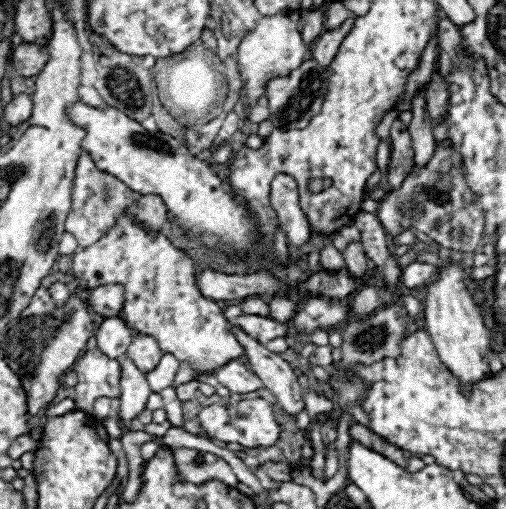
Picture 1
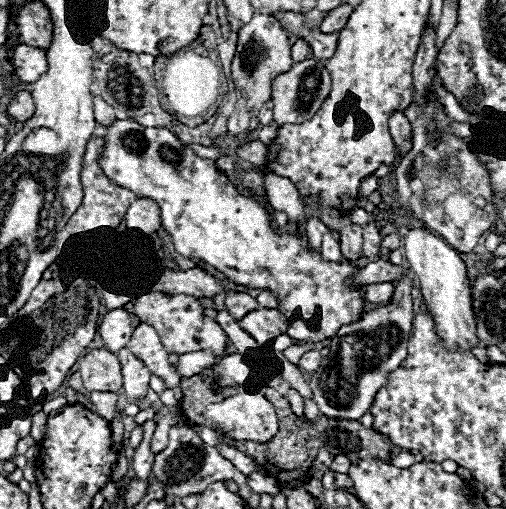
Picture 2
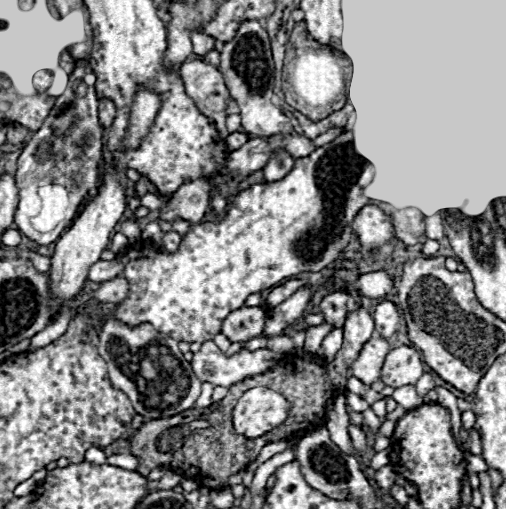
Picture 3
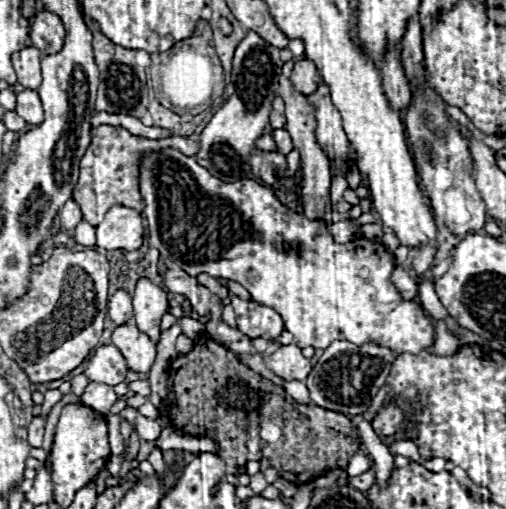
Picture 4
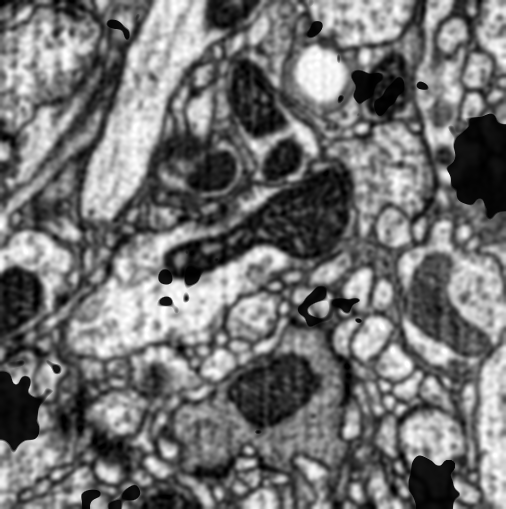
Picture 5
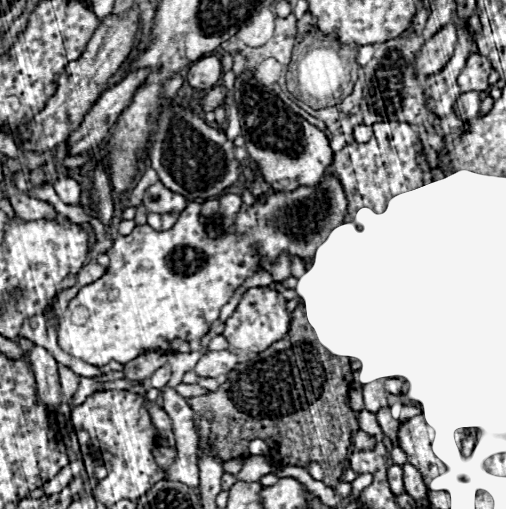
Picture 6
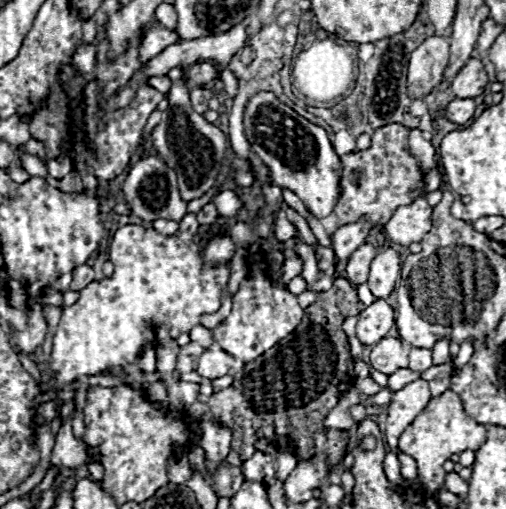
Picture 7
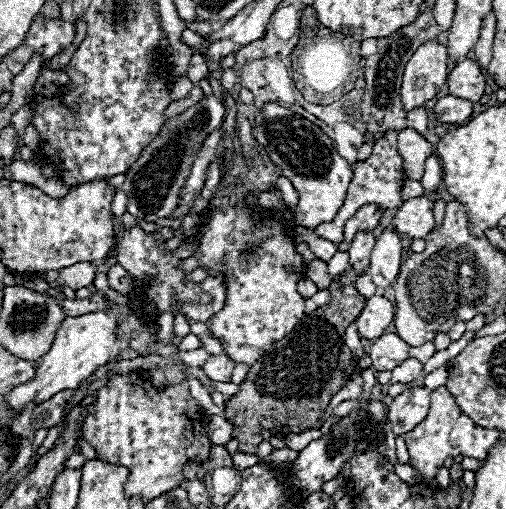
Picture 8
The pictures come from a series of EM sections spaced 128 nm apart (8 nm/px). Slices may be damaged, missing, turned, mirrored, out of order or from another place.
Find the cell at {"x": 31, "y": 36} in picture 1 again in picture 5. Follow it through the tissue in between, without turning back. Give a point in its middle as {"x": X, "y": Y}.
{"x": 456, "y": 31}

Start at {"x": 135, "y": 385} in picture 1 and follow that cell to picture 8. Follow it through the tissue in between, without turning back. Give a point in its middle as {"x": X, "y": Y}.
{"x": 374, "y": 320}

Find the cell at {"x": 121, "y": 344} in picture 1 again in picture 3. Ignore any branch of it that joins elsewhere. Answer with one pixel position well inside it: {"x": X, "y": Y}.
{"x": 388, "y": 320}

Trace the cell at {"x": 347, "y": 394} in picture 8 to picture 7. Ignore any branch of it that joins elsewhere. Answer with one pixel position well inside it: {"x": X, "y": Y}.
{"x": 367, "y": 387}

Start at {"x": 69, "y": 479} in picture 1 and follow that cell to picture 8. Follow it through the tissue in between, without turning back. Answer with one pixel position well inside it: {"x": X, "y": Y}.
{"x": 447, "y": 432}

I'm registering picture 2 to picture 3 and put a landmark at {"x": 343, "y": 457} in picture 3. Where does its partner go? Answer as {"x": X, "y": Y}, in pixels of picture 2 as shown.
{"x": 162, "y": 457}

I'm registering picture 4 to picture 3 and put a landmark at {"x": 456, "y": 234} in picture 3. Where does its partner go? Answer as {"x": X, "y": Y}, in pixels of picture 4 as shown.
{"x": 49, "y": 234}

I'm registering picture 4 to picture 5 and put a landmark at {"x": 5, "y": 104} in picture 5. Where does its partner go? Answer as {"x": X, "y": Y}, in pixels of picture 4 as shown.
{"x": 500, "y": 104}

